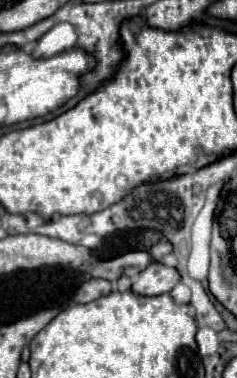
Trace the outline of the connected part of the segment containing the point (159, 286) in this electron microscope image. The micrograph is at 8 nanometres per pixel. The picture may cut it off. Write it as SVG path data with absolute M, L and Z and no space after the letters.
M150 263L146 271L138 275L138 281L132 285L132 291L138 295L162 295L170 293L180 281L176 267L166 267L162 263Z

